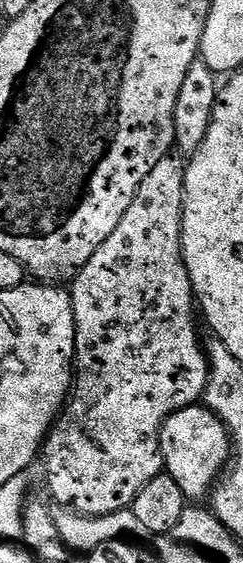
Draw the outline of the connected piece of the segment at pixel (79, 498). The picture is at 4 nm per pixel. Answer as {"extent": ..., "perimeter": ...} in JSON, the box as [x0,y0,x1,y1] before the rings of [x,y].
{"extent":[41,154,209,516],"perimeter":[[[172,154],[161,158],[152,172],[141,182],[141,190],[137,190],[137,198],[133,198],[129,210],[125,210],[125,218],[117,222],[117,230],[101,242],[97,254],[85,262],[70,285],[73,314],[75,315],[75,362],[73,365],[73,387],[69,399],[59,414],[59,419],[51,426],[47,435],[46,445],[41,453],[41,464],[47,467],[47,488],[51,491],[50,499],[63,510],[79,512],[83,516],[104,516],[114,512],[128,511],[134,505],[137,494],[158,476],[164,475],[163,453],[159,450],[159,439],[165,422],[177,410],[185,410],[190,404],[199,404],[204,399],[207,390],[209,365],[207,349],[204,341],[199,341],[197,320],[197,305],[195,291],[189,282],[189,270],[183,257],[183,195],[185,194],[185,174],[187,165],[184,157]]]}

